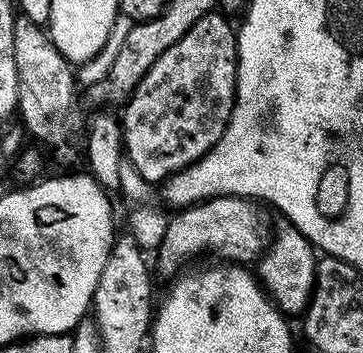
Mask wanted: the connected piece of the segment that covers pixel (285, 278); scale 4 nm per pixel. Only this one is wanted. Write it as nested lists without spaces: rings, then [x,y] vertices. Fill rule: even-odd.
[[[285,219],[279,222],[275,229],[273,226],[272,240],[263,249],[262,256],[256,262],[256,276],[270,300],[282,310],[283,314],[302,315],[305,314],[306,306],[310,304],[311,295],[314,294],[314,280],[319,258],[309,239],[292,222]]]

